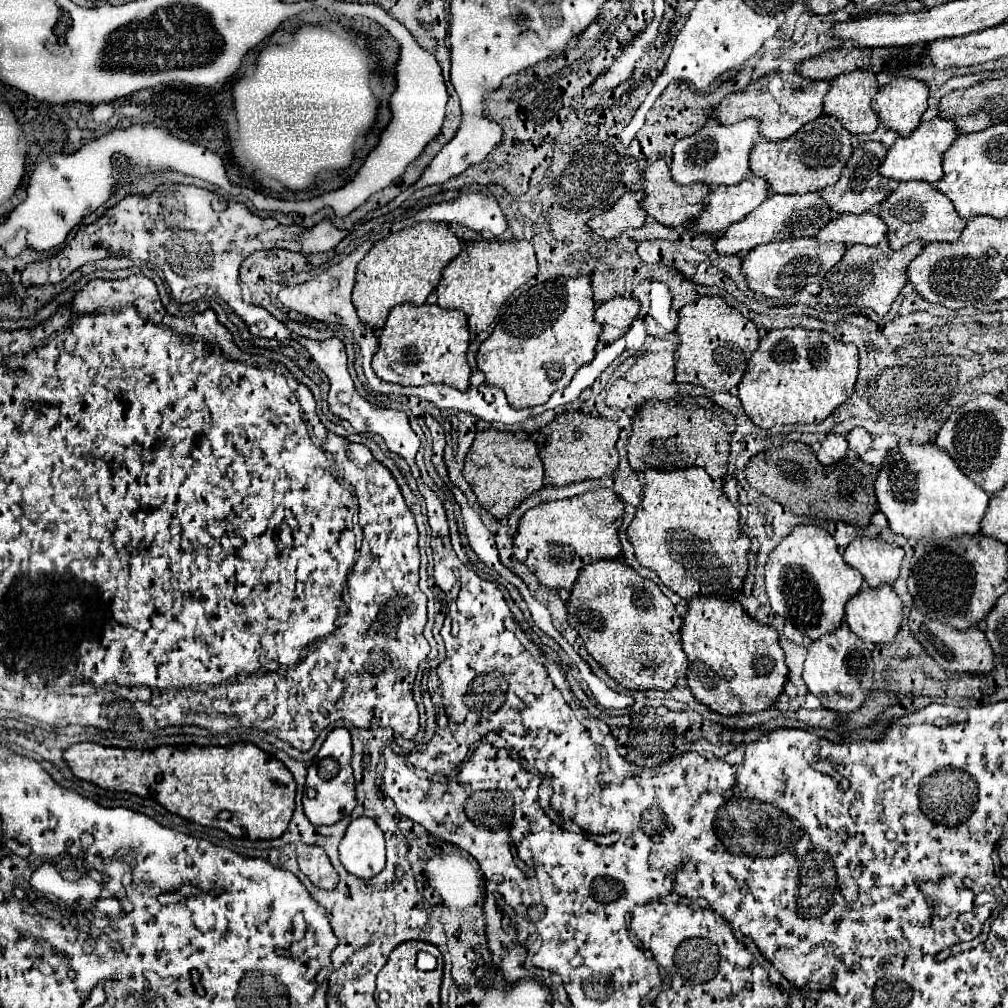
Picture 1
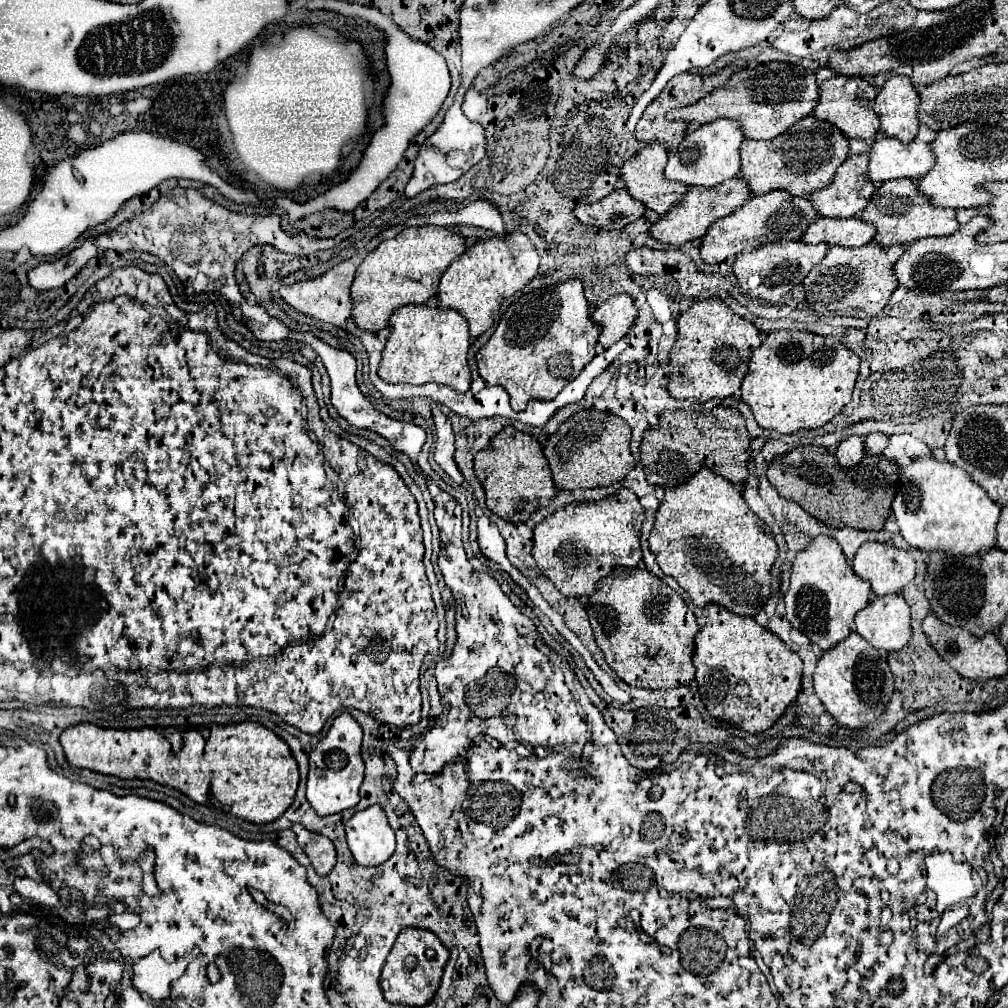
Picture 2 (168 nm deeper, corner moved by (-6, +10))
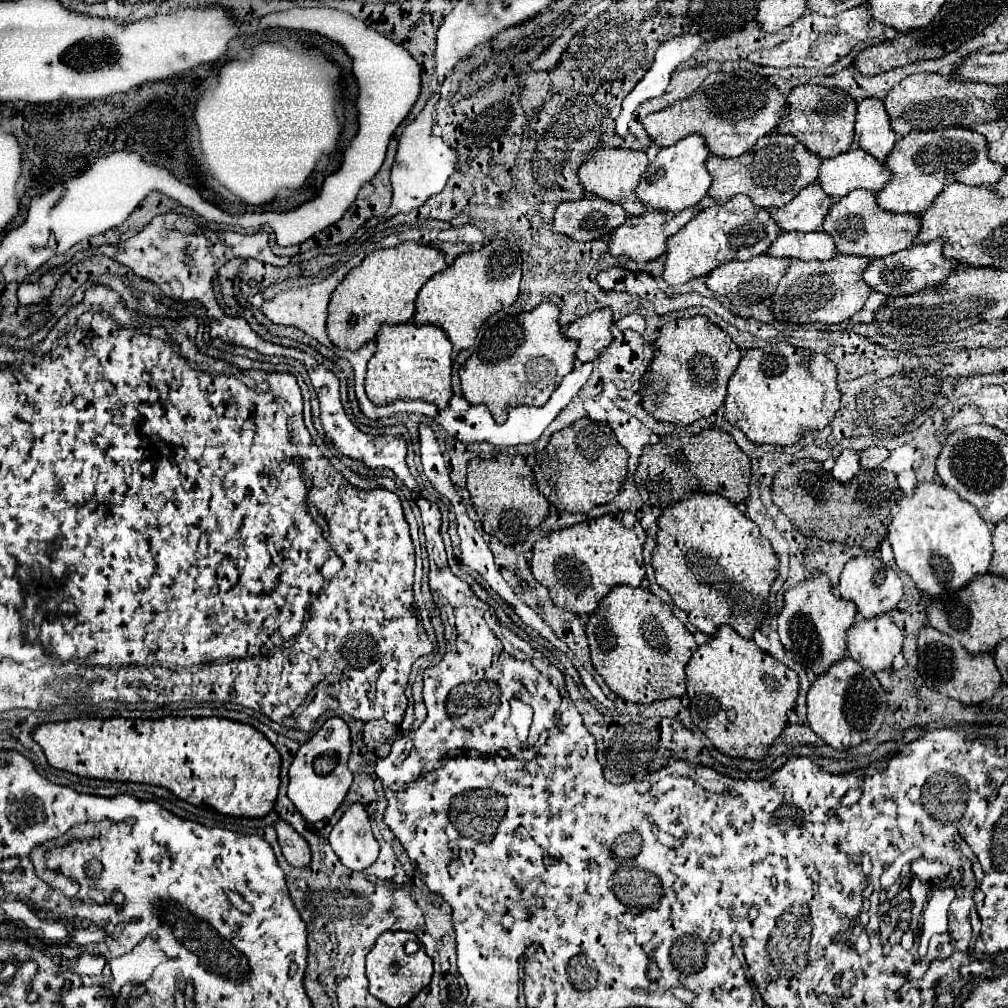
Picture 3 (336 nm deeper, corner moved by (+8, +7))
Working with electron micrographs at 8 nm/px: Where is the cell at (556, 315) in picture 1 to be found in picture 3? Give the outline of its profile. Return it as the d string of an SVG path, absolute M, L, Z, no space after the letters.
M542 303L528 313L508 315L488 327L472 357L460 367L462 397L470 405L486 405L496 423L504 423L512 407L542 407L560 381L572 371L576 341L566 339L558 325L558 307Z

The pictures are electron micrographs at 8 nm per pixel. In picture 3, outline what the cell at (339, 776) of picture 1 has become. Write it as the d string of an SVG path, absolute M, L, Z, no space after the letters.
M330 717L294 755L294 761L288 771L290 777L288 797L308 821L314 823L330 819L344 801L352 785L352 773L348 771L348 757L350 757L350 729L340 717Z

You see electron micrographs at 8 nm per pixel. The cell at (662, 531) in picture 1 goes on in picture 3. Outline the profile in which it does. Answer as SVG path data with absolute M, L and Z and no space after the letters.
M690 493L684 501L662 511L658 527L658 543L652 555L656 581L688 615L688 621L708 637L712 637L720 625L730 625L740 637L752 639L752 633L770 613L770 585L776 581L780 567L778 555L770 541L762 537L758 525L722 495Z

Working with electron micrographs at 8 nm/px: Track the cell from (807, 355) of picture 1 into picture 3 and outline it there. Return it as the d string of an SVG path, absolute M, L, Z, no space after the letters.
M788 343L750 349L728 381L724 419L756 445L794 445L804 433L824 429L840 407L836 367L830 359Z

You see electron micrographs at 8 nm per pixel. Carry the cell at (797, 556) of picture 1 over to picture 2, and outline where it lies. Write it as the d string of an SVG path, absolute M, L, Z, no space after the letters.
M820 534L814 536L792 562L790 586L784 594L786 618L818 648L828 650L852 632L854 616L870 602L870 596L872 590L868 580L860 580L854 574L842 552L842 546L832 536Z

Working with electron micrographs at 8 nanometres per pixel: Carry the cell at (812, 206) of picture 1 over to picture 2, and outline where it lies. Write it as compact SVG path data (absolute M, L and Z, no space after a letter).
M774 190L766 196L752 196L742 208L732 212L730 216L718 220L708 228L702 244L700 256L704 262L732 262L736 254L754 250L768 242L778 240L798 240L806 228L816 222L818 212L816 206L804 196L792 196L788 190Z

